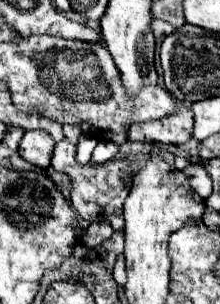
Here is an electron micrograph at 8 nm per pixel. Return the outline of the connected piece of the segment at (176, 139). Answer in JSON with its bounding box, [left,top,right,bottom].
[128,97,192,145]

